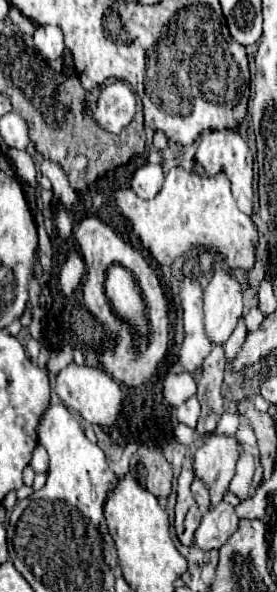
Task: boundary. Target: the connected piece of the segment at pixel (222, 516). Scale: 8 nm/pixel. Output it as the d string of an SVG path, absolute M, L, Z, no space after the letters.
M221 502L217 508L209 510L197 532L195 532L195 544L201 548L201 550L213 550L213 548L221 548L229 538L231 534L237 530L237 514L235 514L235 508L227 502Z

